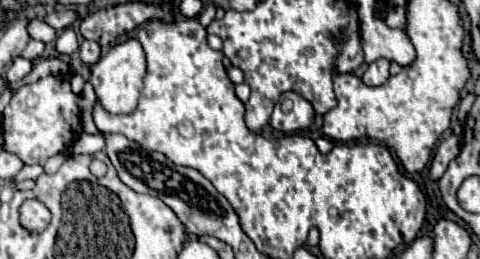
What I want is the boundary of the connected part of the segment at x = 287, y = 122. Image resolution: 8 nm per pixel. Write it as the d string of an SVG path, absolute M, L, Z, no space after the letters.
M288 92L286 98L290 98L294 102L294 106L292 106L292 110L288 114L284 114L280 110L280 104L276 104L274 112L270 116L272 128L280 130L280 132L286 132L286 134L292 134L292 132L308 128L312 124L312 120L314 120L312 106L302 96L296 96L294 92Z

